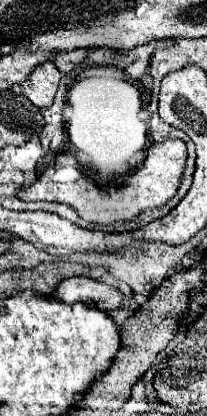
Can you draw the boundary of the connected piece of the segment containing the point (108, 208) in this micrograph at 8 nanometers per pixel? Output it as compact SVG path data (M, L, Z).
M169 139L163 143L153 143L147 149L147 157L141 169L131 173L117 187L115 185L99 187L89 177L83 175L81 165L71 153L59 153L55 165L47 167L33 185L21 187L17 191L17 197L21 197L23 201L49 201L49 203L69 205L87 223L111 225L111 223L133 221L141 211L151 211L155 207L161 207L177 193L181 183L181 173L185 169L185 159L187 159L187 147L183 141Z

